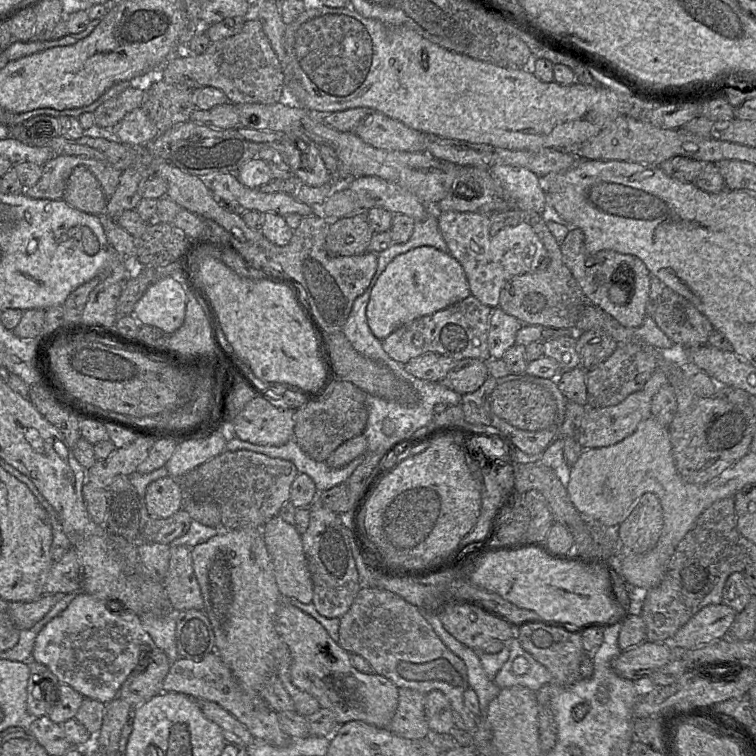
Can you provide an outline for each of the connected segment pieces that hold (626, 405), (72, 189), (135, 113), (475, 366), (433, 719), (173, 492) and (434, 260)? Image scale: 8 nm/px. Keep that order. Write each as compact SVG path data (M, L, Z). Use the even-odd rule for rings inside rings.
M656 370L641 390L630 394L619 404L605 408L587 408L580 427L580 444L583 449L612 446L630 436L642 420L651 416L652 398L666 383L665 374Z
M77 166L72 171L62 200L70 207L87 214L105 214L107 198L96 177L84 166Z
M138 107L126 114L111 130L108 130L108 134L127 146L143 147L159 132L145 112Z
M462 359L439 382L459 395L475 392L489 377L487 363L478 359Z
M432 691L425 695L424 711L432 734L450 734L456 728L449 701L442 692Z
M168 476L151 482L144 498L151 518L166 519L183 506L183 491L178 480Z
M421 246L396 256L371 290L366 307L368 326L380 341L400 326L443 310L471 295L466 274L448 252Z

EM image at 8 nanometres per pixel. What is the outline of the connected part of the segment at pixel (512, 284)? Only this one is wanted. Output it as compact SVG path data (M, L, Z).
M517 208L490 214L491 235L495 235L503 228L525 222L532 227L548 254L548 260L544 257L541 265L544 269L515 276L504 285L500 292L498 307L523 325L572 329L575 328L587 301L575 278L563 262L560 245L545 224L546 215L546 213L523 211Z

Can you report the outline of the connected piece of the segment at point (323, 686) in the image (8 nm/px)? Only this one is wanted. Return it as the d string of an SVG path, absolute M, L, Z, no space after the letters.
M285 599L280 603L274 625L291 654L290 677L300 690L312 695L322 709L329 710L340 725L362 721L378 728L388 728L398 705L398 688L378 674L364 674L355 669L349 656L312 617Z

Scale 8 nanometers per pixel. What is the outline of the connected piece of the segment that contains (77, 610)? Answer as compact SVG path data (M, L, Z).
M80 592L61 614L39 632L31 659L45 665L60 683L70 686L84 698L107 704L118 696L122 684L138 666L143 654L153 648L157 647L142 628L137 614L127 609L113 613L108 609L108 602Z

